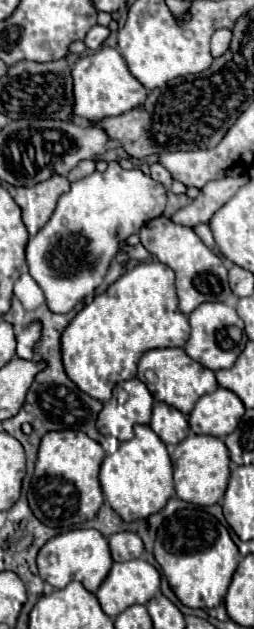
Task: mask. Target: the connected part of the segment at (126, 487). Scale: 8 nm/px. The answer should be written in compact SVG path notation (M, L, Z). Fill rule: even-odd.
M136 424L134 438L120 442L114 454L108 454L100 468L100 484L108 504L118 512L124 522L134 522L160 512L174 496L172 462L166 444L156 436L150 426Z

